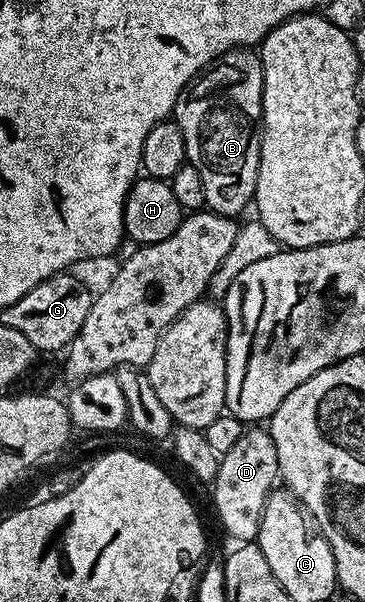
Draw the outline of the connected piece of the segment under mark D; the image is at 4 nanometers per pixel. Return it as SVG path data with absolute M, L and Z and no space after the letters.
M258 424L243 429L236 445L219 457L218 471L212 483L214 510L218 513L218 522L235 538L235 543L250 544L257 539L266 501L278 481L276 446L272 444L269 429Z

